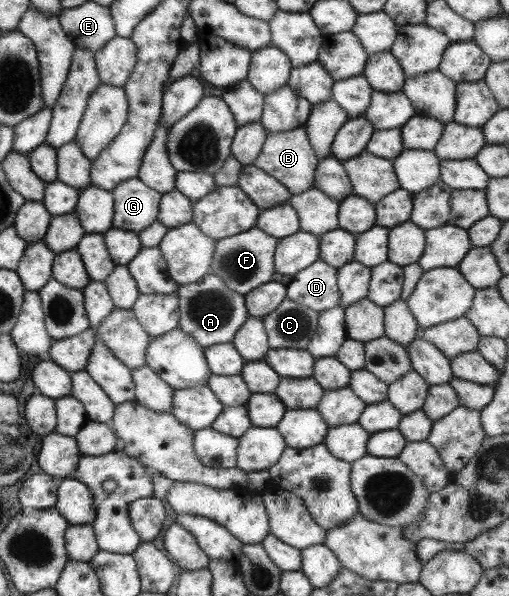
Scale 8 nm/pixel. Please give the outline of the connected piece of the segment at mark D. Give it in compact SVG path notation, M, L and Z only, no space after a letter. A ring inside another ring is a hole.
M318 259L285 280L286 299L314 312L340 305L337 289L337 268Z

